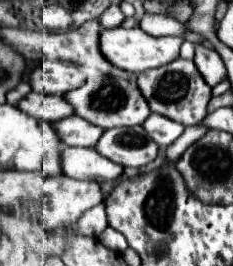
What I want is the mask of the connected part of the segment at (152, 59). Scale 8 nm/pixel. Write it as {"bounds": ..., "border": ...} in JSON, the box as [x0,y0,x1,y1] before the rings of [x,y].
{"bounds":[99,28,185,74],"border":[[[111,28],[111,30],[101,30],[99,34],[99,50],[111,62],[115,68],[127,70],[131,74],[141,74],[143,70],[149,68],[159,68],[167,62],[173,62],[179,58],[179,46],[185,42],[183,36],[167,36],[167,38],[153,38],[145,34],[141,28]]]}

